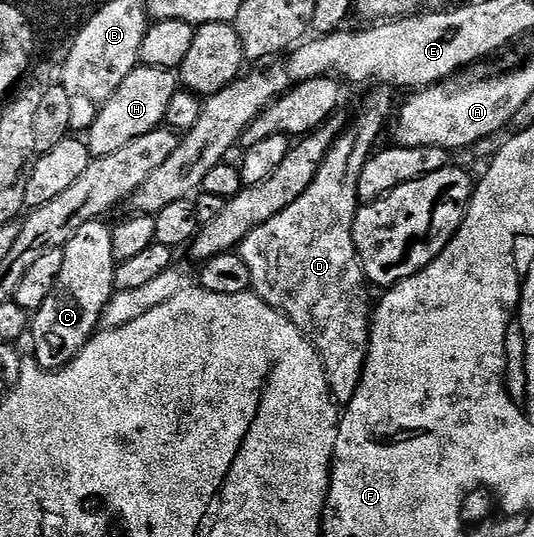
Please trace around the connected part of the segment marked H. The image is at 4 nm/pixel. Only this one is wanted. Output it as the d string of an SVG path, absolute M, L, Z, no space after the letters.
M139 65L137 70L130 73L128 80L120 84L116 93L102 105L96 120L90 125L88 145L91 155L94 158L106 158L132 140L159 129L165 123L168 100L172 100L175 89L176 78L171 71L154 70L150 66Z

